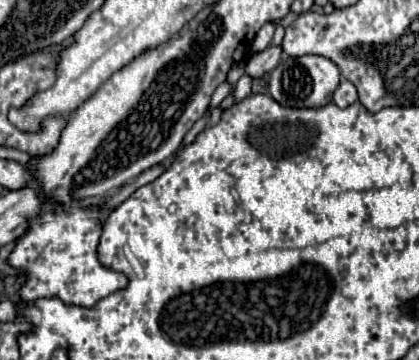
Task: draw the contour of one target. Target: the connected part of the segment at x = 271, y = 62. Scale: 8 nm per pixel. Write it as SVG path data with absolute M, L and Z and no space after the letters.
M269 45L265 51L253 55L249 61L247 61L247 73L251 77L261 77L265 75L267 71L273 71L281 59L281 45Z

